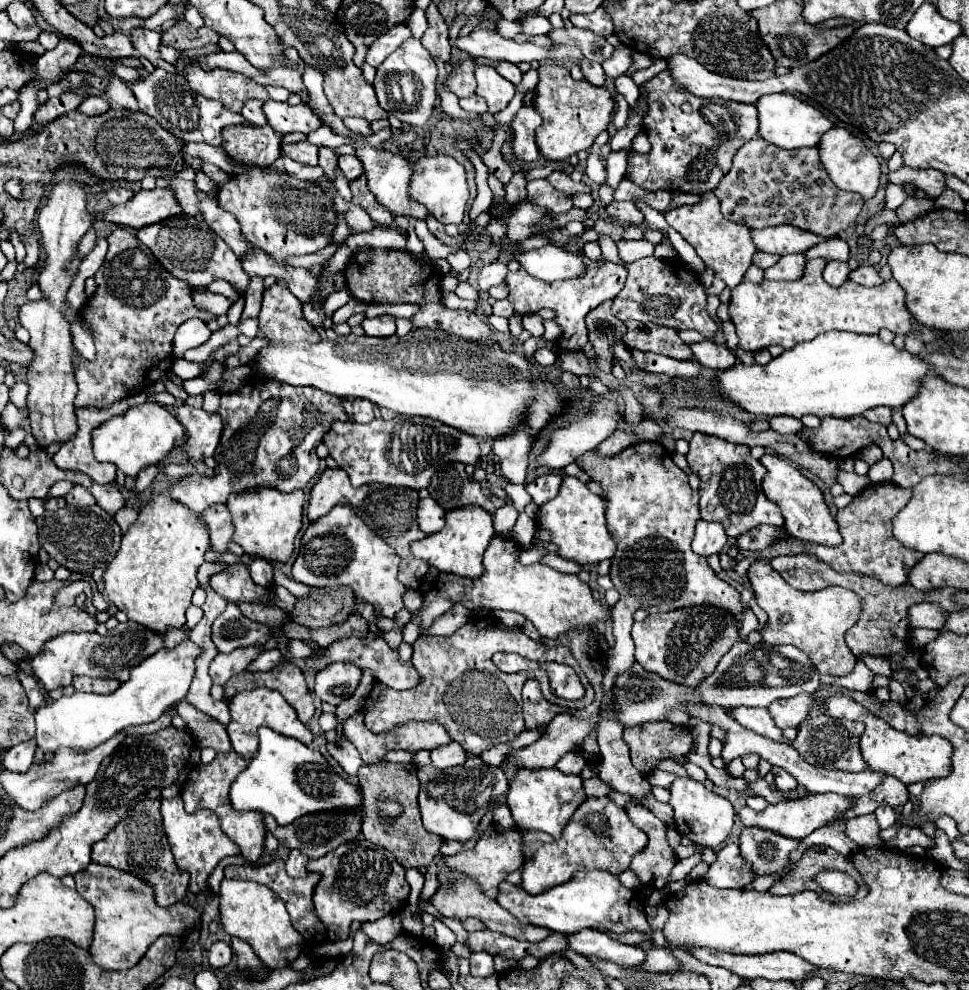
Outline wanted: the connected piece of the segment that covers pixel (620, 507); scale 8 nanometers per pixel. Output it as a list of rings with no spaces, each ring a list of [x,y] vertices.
[[[640,442],[612,458],[586,452],[576,464],[602,484],[608,502],[608,530],[618,546],[608,574],[614,588],[620,592],[620,600],[610,608],[616,644],[608,650],[606,672],[602,678],[602,708],[606,708],[606,704],[610,704],[610,688],[614,688],[614,676],[626,672],[626,668],[632,668],[634,664],[630,630],[636,610],[654,614],[686,606],[716,606],[732,614],[736,620],[742,620],[746,606],[740,600],[740,592],[720,580],[704,556],[692,552],[694,524],[700,520],[700,494],[690,488],[686,472],[672,462],[670,452],[662,444]]]

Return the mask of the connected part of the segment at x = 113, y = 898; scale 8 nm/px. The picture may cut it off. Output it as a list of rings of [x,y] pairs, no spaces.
[[[92,862],[84,872],[74,874],[74,880],[76,890],[94,908],[96,916],[94,940],[88,952],[92,960],[106,970],[128,970],[136,966],[158,936],[186,936],[192,932],[196,920],[200,918],[200,912],[184,902],[168,908],[158,906],[154,902],[154,892],[146,882],[110,866]]]

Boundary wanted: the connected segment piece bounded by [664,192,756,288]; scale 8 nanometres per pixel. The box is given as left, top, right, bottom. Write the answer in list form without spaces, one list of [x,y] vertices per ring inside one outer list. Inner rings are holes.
[[[714,192],[700,194],[700,198],[702,200],[694,206],[680,206],[672,212],[666,212],[664,214],[666,222],[698,252],[698,256],[704,260],[704,264],[708,268],[712,268],[714,274],[726,282],[728,288],[734,288],[740,284],[744,272],[752,264],[752,256],[756,254],[756,246],[752,242],[750,228],[726,220],[720,212],[720,204],[718,204],[718,198],[714,196]]]

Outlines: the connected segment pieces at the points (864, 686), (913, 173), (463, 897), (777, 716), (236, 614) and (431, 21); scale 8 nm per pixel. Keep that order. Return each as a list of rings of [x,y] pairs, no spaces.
[[[860,662],[844,678],[830,678],[830,676],[822,676],[820,678],[822,684],[830,684],[830,686],[838,686],[838,688],[848,688],[848,690],[858,690],[858,692],[872,690],[872,680],[874,680],[874,674],[864,664],[860,664]]]
[[[902,166],[896,172],[888,172],[888,180],[892,184],[912,182],[922,190],[928,198],[938,198],[946,190],[946,176],[938,170],[912,170]]]
[[[444,860],[438,864],[438,872],[440,872],[440,888],[438,892],[430,898],[430,902],[436,906],[436,910],[442,916],[454,916],[458,920],[466,920],[468,916],[478,918],[480,922],[484,922],[490,930],[494,932],[502,932],[506,936],[512,936],[516,940],[528,940],[528,942],[540,942],[546,936],[550,936],[550,932],[546,932],[546,928],[534,928],[532,924],[522,924],[520,920],[514,920],[514,916],[510,916],[510,912],[506,912],[496,900],[488,898],[486,894],[482,894],[482,890],[478,888],[478,884],[466,876],[454,874],[446,868]]]
[[[798,694],[786,700],[776,700],[770,704],[770,716],[778,728],[790,728],[800,726],[800,722],[808,716],[808,710],[812,706],[812,694]]]
[[[228,604],[224,614],[220,614],[212,624],[212,640],[218,652],[232,652],[236,648],[266,644],[270,638],[270,628],[262,622],[252,622],[238,610],[236,604]]]
[[[430,4],[426,8],[426,20],[428,20],[428,30],[422,36],[422,44],[426,50],[432,52],[432,56],[442,58],[444,62],[450,62],[450,42],[448,42],[448,24],[438,12],[436,4]]]

